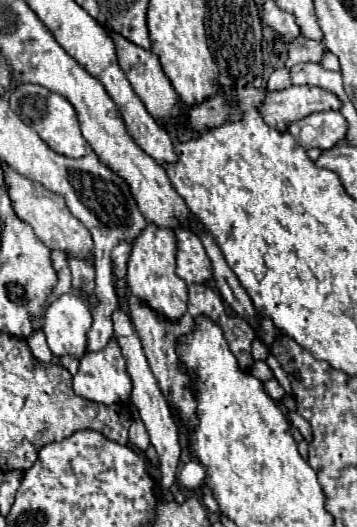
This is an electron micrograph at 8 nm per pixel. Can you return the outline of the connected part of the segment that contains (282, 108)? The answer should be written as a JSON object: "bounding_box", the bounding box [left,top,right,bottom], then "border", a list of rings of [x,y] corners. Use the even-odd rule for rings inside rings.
{"bounding_box":[262,85,340,131],"border":[[[308,85],[266,91],[266,99],[262,101],[262,117],[266,119],[266,125],[274,127],[276,131],[288,131],[290,123],[328,109],[340,109],[336,95]]]}

